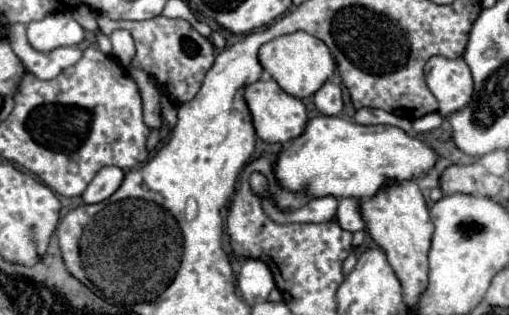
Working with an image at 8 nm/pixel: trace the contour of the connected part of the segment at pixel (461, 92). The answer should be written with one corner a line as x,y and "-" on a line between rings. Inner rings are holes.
433,56
425,66
425,80
427,80
429,90
433,92
433,96
441,104
441,108
439,108
441,116
447,116
451,112
457,112
457,110
465,108
469,104
469,100
471,100
473,78
471,78
469,66
465,64
463,58
449,60
449,58
443,58
443,56

